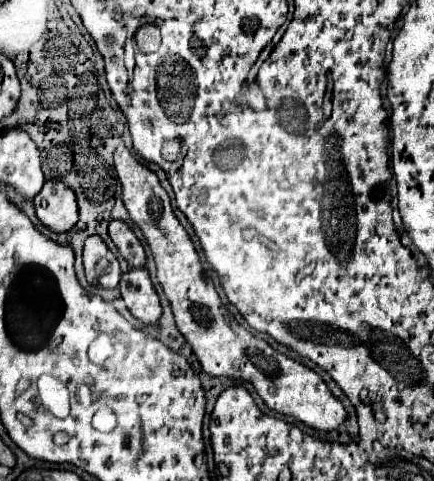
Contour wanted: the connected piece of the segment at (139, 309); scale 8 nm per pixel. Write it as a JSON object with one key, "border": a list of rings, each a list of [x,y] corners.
{"border":[[[130,269],[120,279],[120,293],[128,311],[142,323],[154,325],[160,321],[160,299],[150,283],[148,269]]]}

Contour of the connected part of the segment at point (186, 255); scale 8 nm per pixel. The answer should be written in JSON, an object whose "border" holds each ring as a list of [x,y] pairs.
{"border":[[[122,147],[114,153],[114,167],[118,181],[122,183],[122,201],[130,219],[140,227],[146,237],[146,243],[152,249],[158,281],[164,289],[164,295],[170,301],[178,331],[184,335],[192,347],[202,373],[210,377],[232,377],[242,379],[254,385],[262,401],[288,417],[310,425],[314,431],[336,431],[348,419],[348,413],[338,397],[326,387],[322,377],[302,363],[278,353],[264,339],[252,335],[230,315],[230,311],[220,301],[212,281],[206,279],[196,249],[172,213],[170,199],[162,189],[158,177],[146,169],[134,155]]]}

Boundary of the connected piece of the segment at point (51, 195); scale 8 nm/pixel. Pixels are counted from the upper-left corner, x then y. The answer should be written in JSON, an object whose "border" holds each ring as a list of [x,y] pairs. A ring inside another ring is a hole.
{"border":[[[46,181],[44,189],[38,193],[38,197],[34,197],[34,209],[36,209],[36,215],[42,221],[42,225],[54,233],[66,233],[78,223],[76,197],[72,195],[72,189],[68,189],[62,181]]]}

